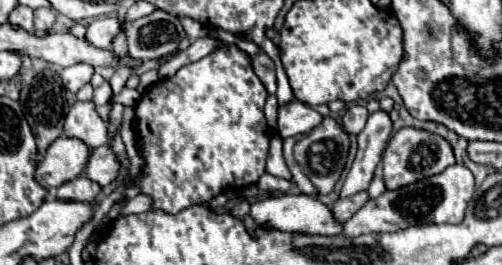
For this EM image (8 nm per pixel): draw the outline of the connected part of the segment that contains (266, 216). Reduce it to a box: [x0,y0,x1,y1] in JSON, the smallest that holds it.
[251,193,341,235]

